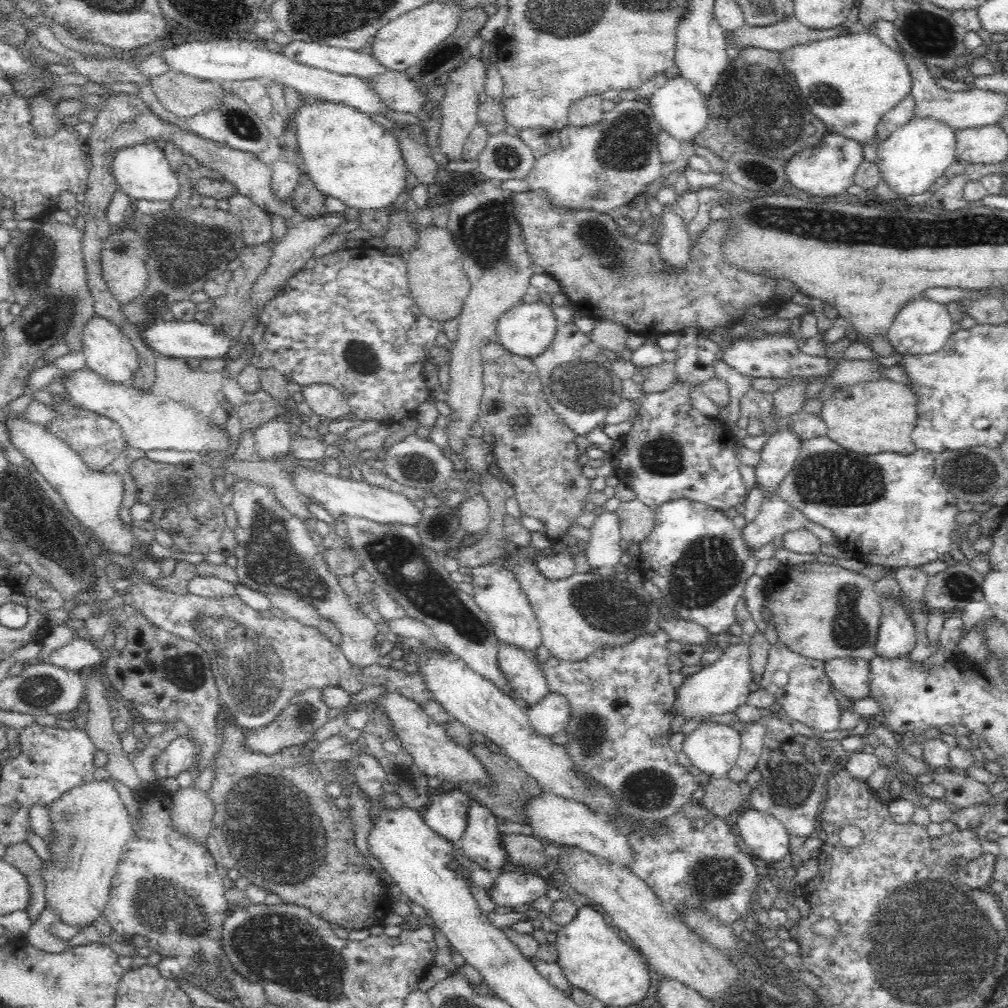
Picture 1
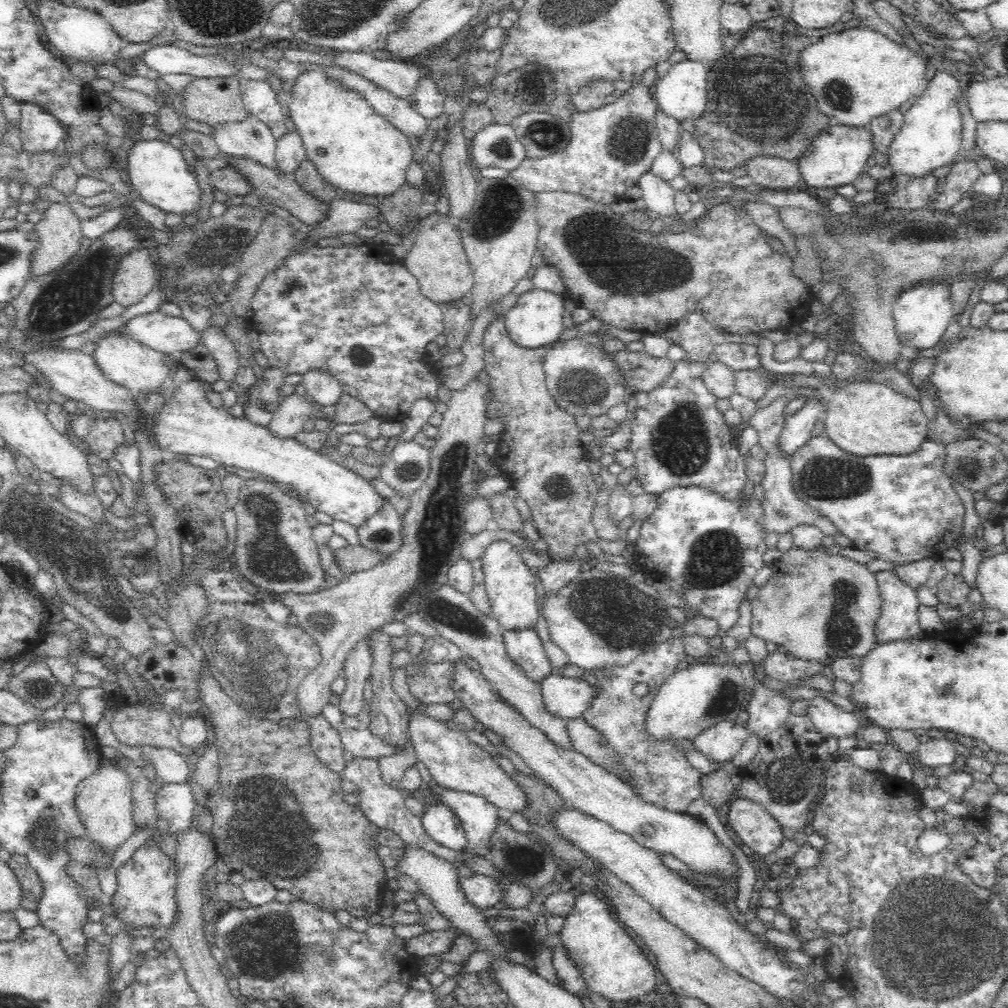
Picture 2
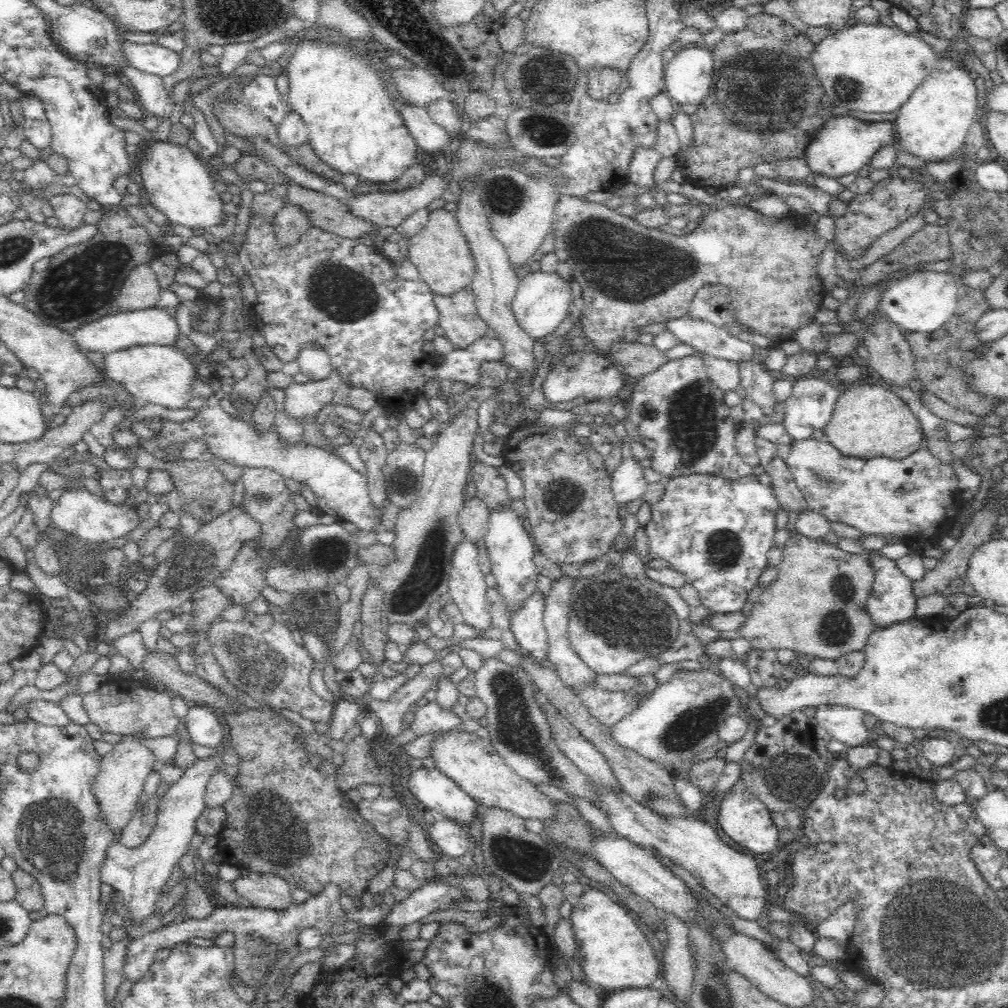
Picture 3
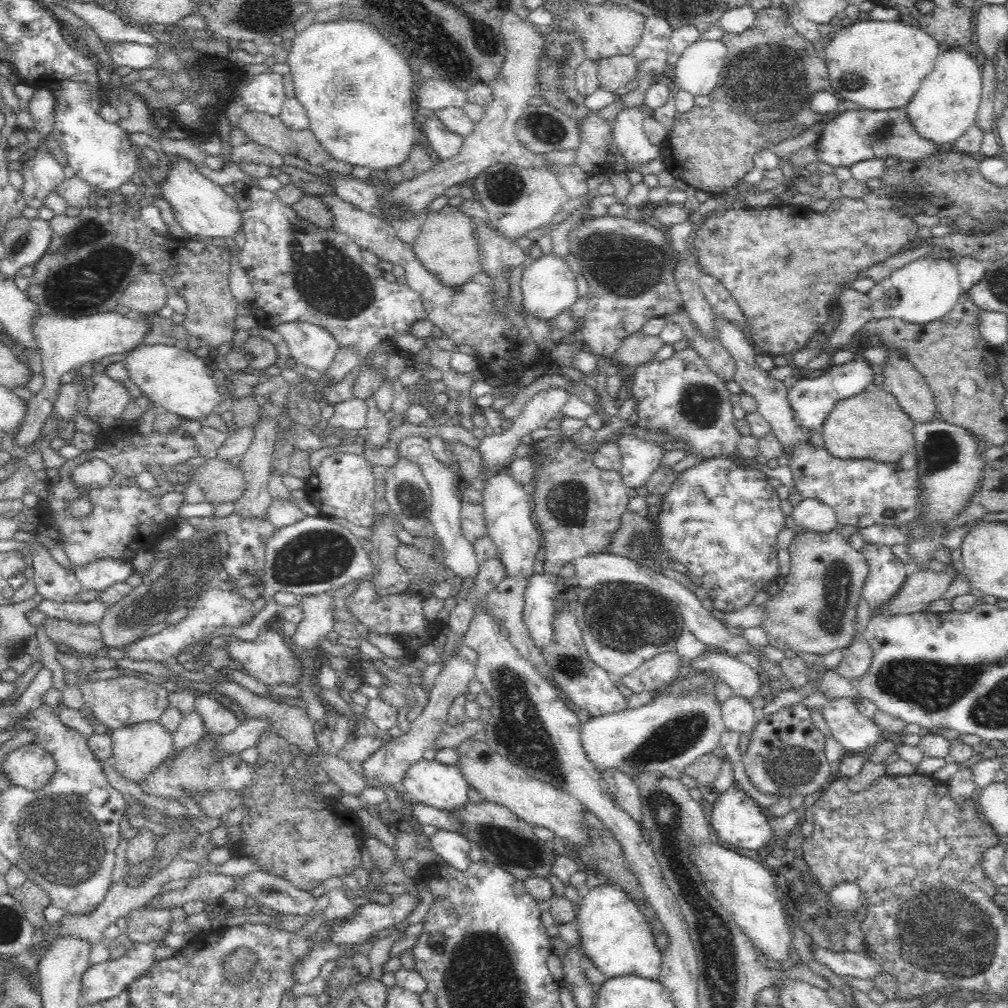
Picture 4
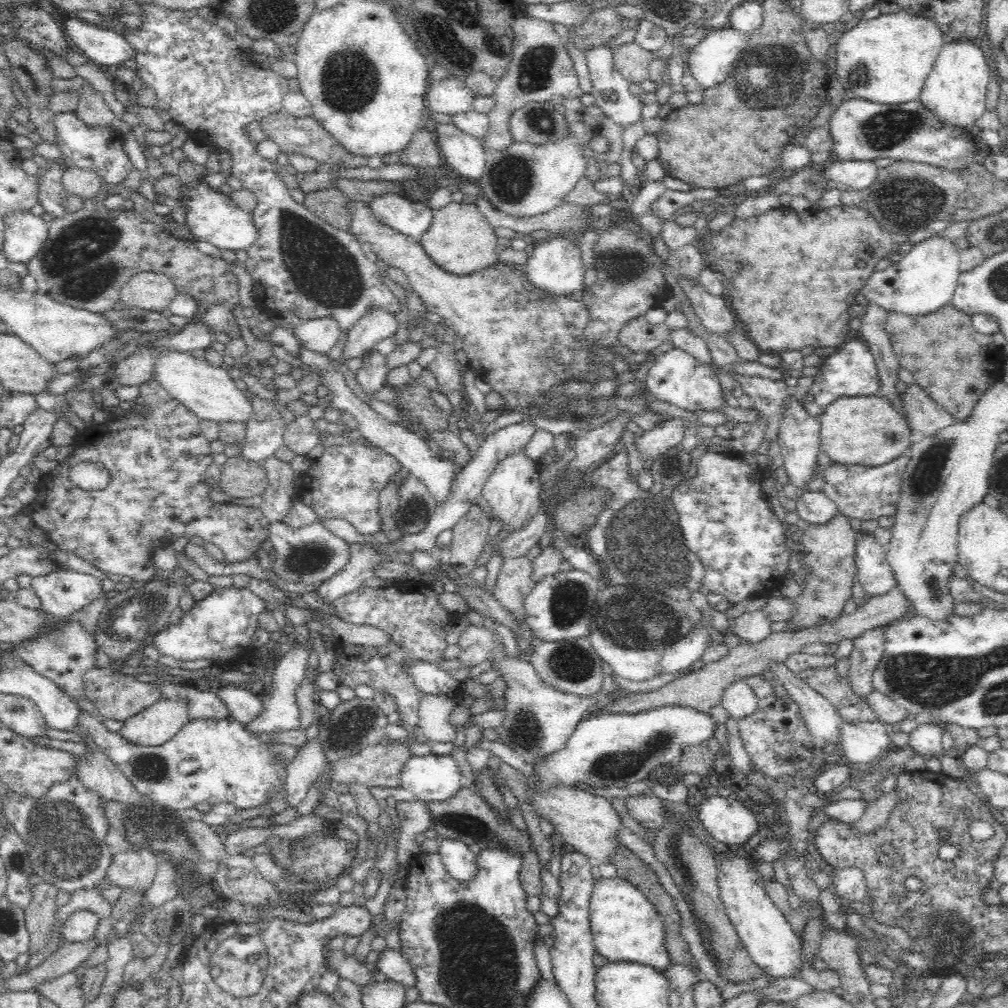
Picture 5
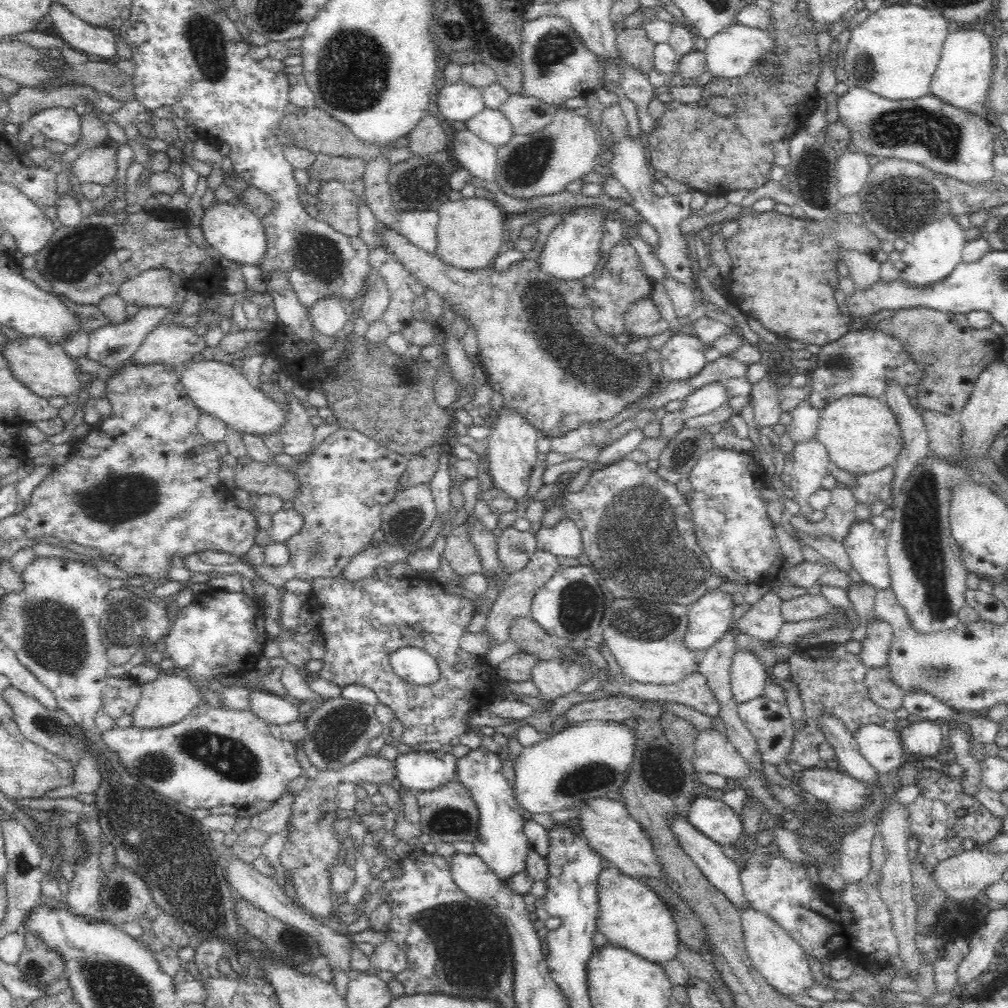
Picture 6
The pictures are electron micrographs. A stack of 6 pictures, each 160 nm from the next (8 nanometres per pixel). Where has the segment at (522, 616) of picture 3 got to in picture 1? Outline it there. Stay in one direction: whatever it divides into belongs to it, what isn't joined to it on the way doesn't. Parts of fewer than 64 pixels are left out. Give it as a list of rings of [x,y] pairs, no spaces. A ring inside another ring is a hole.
[[[504,643],[499,647],[496,661],[511,696],[524,711],[538,704],[547,694],[548,685],[534,653],[524,653]]]

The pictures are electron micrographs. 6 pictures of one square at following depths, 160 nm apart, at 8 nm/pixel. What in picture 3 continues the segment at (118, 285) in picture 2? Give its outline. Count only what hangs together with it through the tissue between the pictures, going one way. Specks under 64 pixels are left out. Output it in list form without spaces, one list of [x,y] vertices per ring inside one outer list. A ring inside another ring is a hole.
[[[146,264],[136,266],[121,285],[117,296],[117,310],[124,312],[142,310],[161,304],[160,294],[164,288],[158,283],[151,266]]]

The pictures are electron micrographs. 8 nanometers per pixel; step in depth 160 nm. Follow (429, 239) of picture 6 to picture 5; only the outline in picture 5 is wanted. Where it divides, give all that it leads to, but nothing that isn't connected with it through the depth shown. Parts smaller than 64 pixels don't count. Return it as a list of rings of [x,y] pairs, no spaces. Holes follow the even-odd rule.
[[[396,194],[378,196],[367,206],[382,224],[418,242],[433,219],[431,207]]]

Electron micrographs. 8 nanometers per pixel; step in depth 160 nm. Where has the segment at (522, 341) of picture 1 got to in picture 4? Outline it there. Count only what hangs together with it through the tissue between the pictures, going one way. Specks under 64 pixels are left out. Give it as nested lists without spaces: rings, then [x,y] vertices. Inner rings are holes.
[[[555,253],[540,256],[538,259],[529,260],[524,266],[524,272],[521,276],[521,290],[523,296],[523,306],[528,308],[532,316],[540,320],[549,321],[550,318],[558,316],[579,297],[576,287],[576,276],[573,274],[564,257]]]

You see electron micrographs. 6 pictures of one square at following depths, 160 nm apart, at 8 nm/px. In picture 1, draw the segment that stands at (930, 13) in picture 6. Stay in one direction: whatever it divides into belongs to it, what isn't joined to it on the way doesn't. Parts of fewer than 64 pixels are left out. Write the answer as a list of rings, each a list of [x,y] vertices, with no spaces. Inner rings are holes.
[[[861,30],[842,34],[842,36],[836,36],[836,38],[811,38],[808,43],[795,44],[779,53],[778,64],[783,68],[784,72],[791,75],[791,80],[794,80],[795,86],[800,90],[798,93],[801,98],[798,100],[806,101],[809,104],[808,110],[810,110],[810,113],[814,114],[818,120],[822,121],[826,126],[827,133],[839,135],[846,139],[854,140],[860,144],[870,142],[870,140],[874,138],[874,134],[877,132],[876,128],[878,127],[882,116],[886,115],[886,112],[892,110],[900,100],[913,91],[909,68],[902,55],[892,50],[888,45],[882,43],[878,36],[864,33]]]

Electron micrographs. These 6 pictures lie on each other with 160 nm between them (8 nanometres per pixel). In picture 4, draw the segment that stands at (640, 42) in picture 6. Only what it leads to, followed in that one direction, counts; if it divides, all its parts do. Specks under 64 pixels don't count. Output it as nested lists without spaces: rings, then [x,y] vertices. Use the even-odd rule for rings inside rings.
[[[633,53],[606,56],[600,59],[597,79],[602,89],[624,91],[627,84],[638,77],[637,62]]]

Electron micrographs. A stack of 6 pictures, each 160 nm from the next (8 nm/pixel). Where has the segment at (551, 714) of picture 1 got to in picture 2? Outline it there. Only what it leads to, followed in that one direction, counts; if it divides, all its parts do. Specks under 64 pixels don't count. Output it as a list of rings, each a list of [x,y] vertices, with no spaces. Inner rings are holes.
[[[556,674],[546,676],[541,681],[541,686],[546,708],[566,721],[582,716],[588,702],[598,694],[598,689],[582,679],[565,678]]]

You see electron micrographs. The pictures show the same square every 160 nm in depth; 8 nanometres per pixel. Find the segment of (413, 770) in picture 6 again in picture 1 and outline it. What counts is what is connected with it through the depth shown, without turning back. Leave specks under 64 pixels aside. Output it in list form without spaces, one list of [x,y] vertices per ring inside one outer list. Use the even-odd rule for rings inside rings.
[[[472,800],[468,810],[468,824],[457,846],[482,870],[499,874],[509,858],[496,819],[485,806]]]

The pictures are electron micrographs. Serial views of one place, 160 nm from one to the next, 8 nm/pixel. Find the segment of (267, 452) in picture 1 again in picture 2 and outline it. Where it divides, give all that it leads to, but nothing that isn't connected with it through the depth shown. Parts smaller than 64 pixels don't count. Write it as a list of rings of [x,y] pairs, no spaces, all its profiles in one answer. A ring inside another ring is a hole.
[[[294,392],[283,396],[272,414],[271,421],[267,427],[272,434],[282,438],[300,437],[304,435],[304,423],[318,413],[313,409],[312,402],[316,403],[311,396],[298,395]]]

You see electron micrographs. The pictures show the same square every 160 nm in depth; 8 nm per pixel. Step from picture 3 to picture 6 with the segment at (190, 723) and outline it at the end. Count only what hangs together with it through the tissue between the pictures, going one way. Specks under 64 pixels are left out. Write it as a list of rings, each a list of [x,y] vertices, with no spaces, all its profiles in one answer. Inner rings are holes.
[[[259,689],[251,692],[249,709],[274,729],[283,724],[303,720],[294,700],[285,700],[282,696]]]

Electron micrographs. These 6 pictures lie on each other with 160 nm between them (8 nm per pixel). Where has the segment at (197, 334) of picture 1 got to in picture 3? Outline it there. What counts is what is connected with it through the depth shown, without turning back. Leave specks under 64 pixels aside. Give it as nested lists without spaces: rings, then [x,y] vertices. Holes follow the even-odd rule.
[[[154,306],[142,310],[122,311],[116,310],[101,319],[86,323],[82,327],[70,331],[76,347],[86,354],[88,351],[106,353],[116,352],[131,346],[154,344],[160,346],[173,346],[178,340],[178,325],[175,317],[170,317],[162,306]]]

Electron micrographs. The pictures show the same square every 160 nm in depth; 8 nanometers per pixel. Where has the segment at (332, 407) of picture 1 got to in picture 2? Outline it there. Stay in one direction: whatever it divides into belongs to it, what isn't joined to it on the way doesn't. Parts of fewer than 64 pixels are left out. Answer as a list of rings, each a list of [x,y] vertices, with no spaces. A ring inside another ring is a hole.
[[[317,368],[302,373],[302,384],[305,394],[311,396],[316,404],[324,406],[336,405],[343,390],[339,380],[329,372],[318,371]]]

